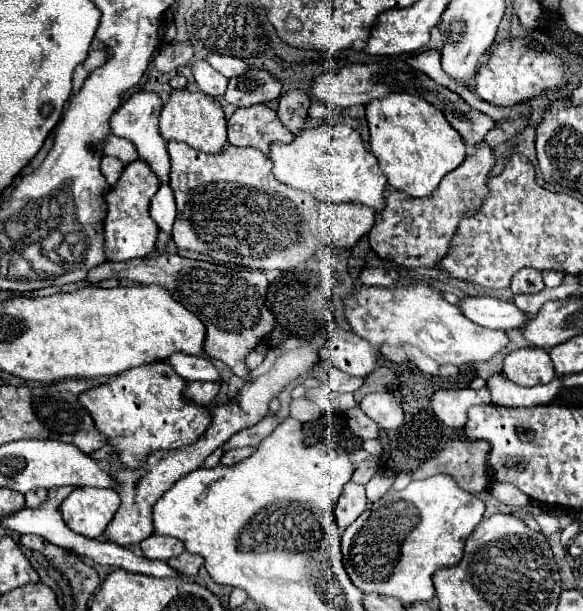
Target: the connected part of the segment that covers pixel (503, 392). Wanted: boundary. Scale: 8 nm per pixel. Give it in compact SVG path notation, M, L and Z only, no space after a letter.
M496 373L488 379L488 391L494 405L502 407L534 407L534 405L546 405L550 403L562 389L562 379L554 377L546 385L534 385L534 387L520 387L512 383L502 373Z

